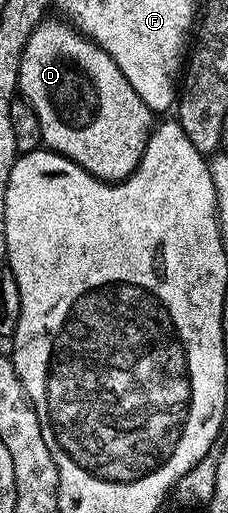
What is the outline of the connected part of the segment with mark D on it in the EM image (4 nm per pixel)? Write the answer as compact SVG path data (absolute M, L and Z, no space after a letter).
M43 19L32 31L18 60L18 93L32 107L40 123L42 144L61 157L74 161L91 175L111 183L122 181L134 172L146 150L152 132L152 111L136 95L132 83L124 79L112 55L83 35L73 24Z

